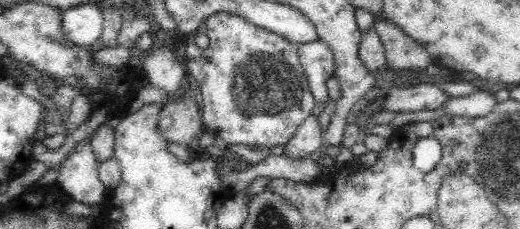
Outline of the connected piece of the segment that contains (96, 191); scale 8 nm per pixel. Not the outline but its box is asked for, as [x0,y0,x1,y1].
[56,141,105,205]

